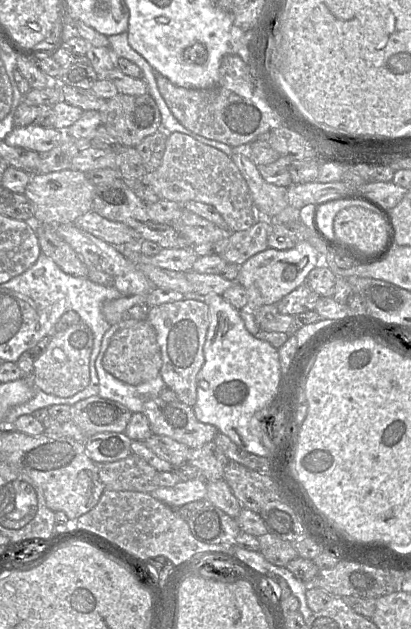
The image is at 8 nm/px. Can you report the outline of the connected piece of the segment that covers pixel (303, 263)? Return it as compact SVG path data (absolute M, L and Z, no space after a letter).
M300 239L291 249L278 250L269 247L255 254L240 265L237 278L248 295L248 304L243 308L250 308L254 314L254 309L261 305L277 304L283 297L303 284L309 272L321 262L317 249L303 239Z

